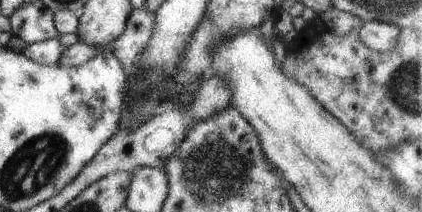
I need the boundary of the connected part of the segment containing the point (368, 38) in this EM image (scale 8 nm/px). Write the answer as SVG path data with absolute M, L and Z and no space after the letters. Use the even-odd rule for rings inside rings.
M369 20L360 23L358 34L364 46L373 51L386 52L395 47L401 30L398 25Z

